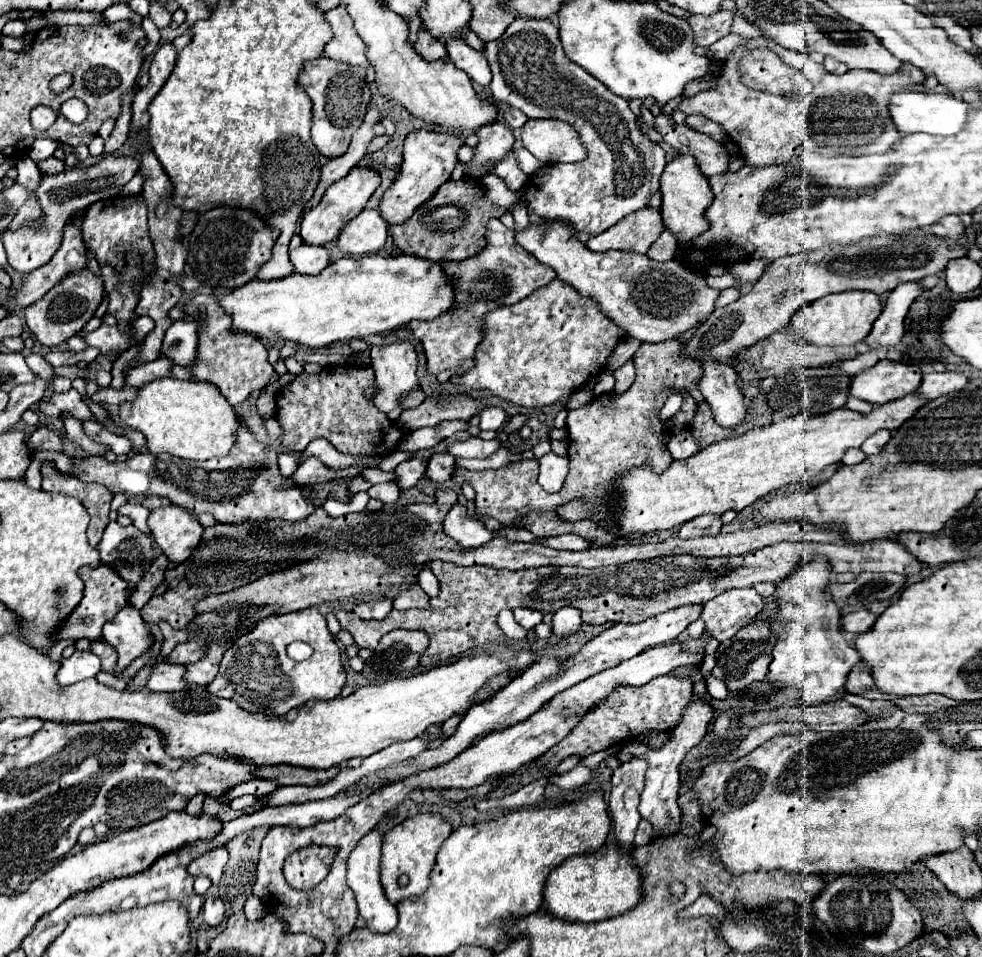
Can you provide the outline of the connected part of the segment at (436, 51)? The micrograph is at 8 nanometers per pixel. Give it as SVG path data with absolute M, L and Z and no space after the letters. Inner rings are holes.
M420 30L416 44L414 44L416 52L420 52L420 56L424 56L424 60L438 60L438 58L446 58L446 46L440 44L440 40L436 40L428 30Z

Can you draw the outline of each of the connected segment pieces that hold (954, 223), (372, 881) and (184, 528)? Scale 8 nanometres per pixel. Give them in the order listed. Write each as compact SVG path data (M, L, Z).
M944 216L936 224L930 226L930 232L936 236L948 236L948 238L958 238L964 232L964 226L958 216Z
M378 830L368 832L360 844L352 850L350 858L348 858L348 886L352 888L354 896L356 896L356 904L360 910L360 916L366 922L366 928L370 932L392 932L398 924L398 912L396 906L392 906L386 896L384 896L384 888L380 884L380 846L382 846L382 834Z
M174 504L154 510L148 518L148 528L154 536L154 542L172 564L182 564L188 560L196 544L200 544L200 536L204 532L196 516Z

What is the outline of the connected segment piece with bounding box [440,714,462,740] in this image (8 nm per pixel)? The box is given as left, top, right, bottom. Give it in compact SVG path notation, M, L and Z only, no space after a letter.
M456 714L456 716L448 718L448 720L442 724L442 734L440 734L440 740L444 740L444 738L452 736L452 732L456 732L456 728L458 728L458 724L460 724L460 722L462 722L462 714Z

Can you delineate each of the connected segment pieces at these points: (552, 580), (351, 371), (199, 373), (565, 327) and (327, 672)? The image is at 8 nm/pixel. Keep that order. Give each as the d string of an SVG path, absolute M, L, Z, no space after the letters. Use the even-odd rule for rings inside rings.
M780 542L772 546L758 548L748 554L738 554L738 556L716 556L716 558L694 558L688 554L678 554L678 556L660 556L644 562L628 562L616 568L598 568L596 572L588 572L588 568L576 568L576 566L540 566L540 568L528 568L528 570L506 570L490 568L490 566L456 566L448 562L434 560L430 562L432 572L436 572L436 578L440 582L440 592L438 596L430 598L430 608L418 610L392 610L386 618L382 620L360 620L354 612L346 612L340 608L336 612L338 622L342 624L344 630L348 630L354 636L354 642L360 648L374 650L380 642L380 638L396 628L404 630L422 630L430 638L430 646L426 652L420 656L420 666L422 668L434 668L438 664L448 664L454 656L462 654L464 650L478 648L482 642L506 642L502 630L496 624L496 616L504 608L532 608L540 610L542 614L556 612L562 606L574 606L582 612L586 624L604 624L604 622L626 622L626 624L638 624L650 616L656 616L660 612L684 606L684 604L706 604L712 600L716 594L726 592L730 588L748 588L754 586L756 582L780 582L784 574L792 572L796 568L798 560L802 560L802 554L806 550L812 550L804 542Z
M348 362L344 364L334 364L334 366L326 366L320 374L298 374L296 380L282 388L276 396L276 410L278 410L278 422L284 428L284 436L282 436L282 446L292 450L292 452L302 452L308 442L312 442L314 438L326 438L330 440L338 452L342 454L352 454L352 456L386 456L390 452L396 450L398 442L406 436L406 432L396 426L396 422L388 420L388 416L384 412L380 412L372 402L368 402L362 394L364 390L370 386L370 382L374 382L374 372L370 366L352 366Z
M196 294L194 302L204 306L206 318L198 324L200 334L198 334L196 364L192 364L192 368L188 370L196 380L206 380L216 384L230 404L240 404L250 396L252 390L262 390L268 384L270 376L274 374L274 368L268 362L268 350L256 336L240 330L232 332L232 318L222 310L216 296Z
M554 278L550 284L538 288L528 298L516 304L502 304L484 316L482 340L476 346L476 366L460 378L452 378L454 384L470 390L490 390L502 400L514 402L526 408L542 408L558 402L566 402L584 382L596 376L604 366L614 346L626 338L622 328L616 328L598 308L592 298L580 296L570 284Z
M310 608L282 616L268 616L260 620L252 632L240 636L234 646L226 650L220 670L208 684L208 690L220 698L234 700L248 712L280 716L308 700L336 698L344 686L344 680L346 672L342 666L340 648L328 632L324 616L316 608ZM296 640L302 640L314 648L308 660L294 662L288 658L286 646Z

